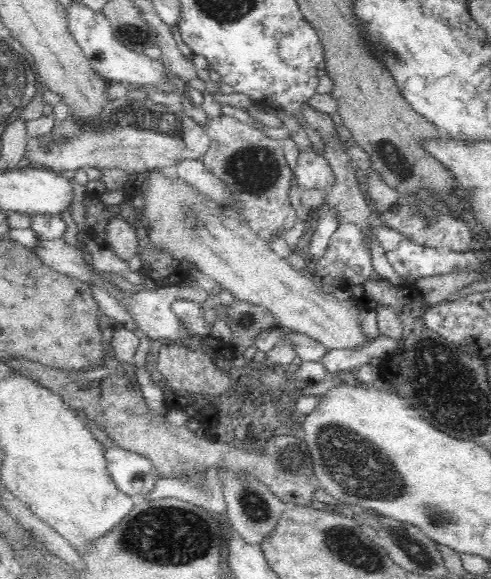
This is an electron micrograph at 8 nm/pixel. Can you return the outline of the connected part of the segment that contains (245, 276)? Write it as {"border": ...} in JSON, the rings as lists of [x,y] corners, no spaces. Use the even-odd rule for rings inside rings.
{"border":[[[152,169],[145,174],[145,184],[139,184],[139,196],[144,199],[144,207],[139,215],[141,220],[148,221],[151,249],[165,249],[168,255],[179,262],[186,260],[194,263],[198,270],[219,283],[222,290],[232,294],[234,299],[266,307],[275,317],[276,328],[306,335],[320,342],[327,350],[362,349],[373,343],[373,339],[360,324],[360,308],[352,298],[341,301],[335,297],[332,289],[323,288],[316,279],[304,277],[291,267],[287,259],[278,256],[264,238],[256,235],[246,221],[224,215],[220,206],[179,179],[173,171]]]}

